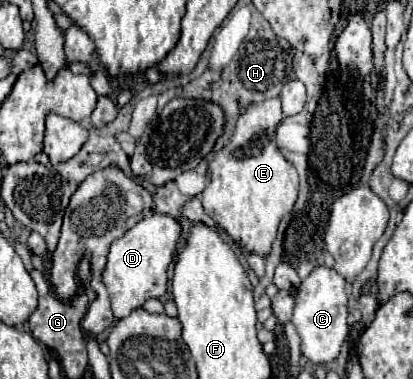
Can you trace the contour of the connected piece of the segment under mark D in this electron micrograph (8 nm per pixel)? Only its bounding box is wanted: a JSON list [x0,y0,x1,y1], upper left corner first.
[101,214,181,320]

